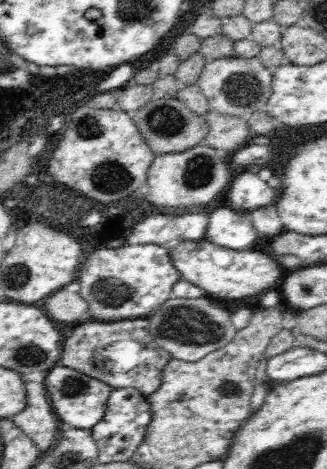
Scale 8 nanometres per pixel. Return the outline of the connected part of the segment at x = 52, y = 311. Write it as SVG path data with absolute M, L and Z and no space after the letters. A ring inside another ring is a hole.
M65 289L55 291L45 300L45 314L57 322L86 322L87 303L77 292Z

